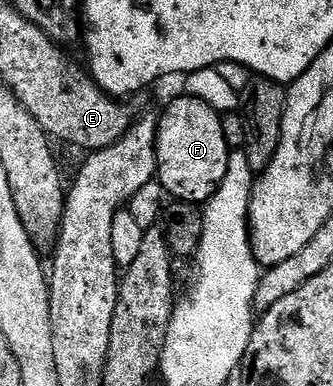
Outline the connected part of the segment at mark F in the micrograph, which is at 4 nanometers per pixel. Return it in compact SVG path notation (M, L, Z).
M189 96L176 98L164 110L164 115L159 115L156 128L156 178L161 190L169 199L178 202L207 203L222 184L226 176L227 162L230 149L226 138L223 136L222 114L206 104L201 99Z

